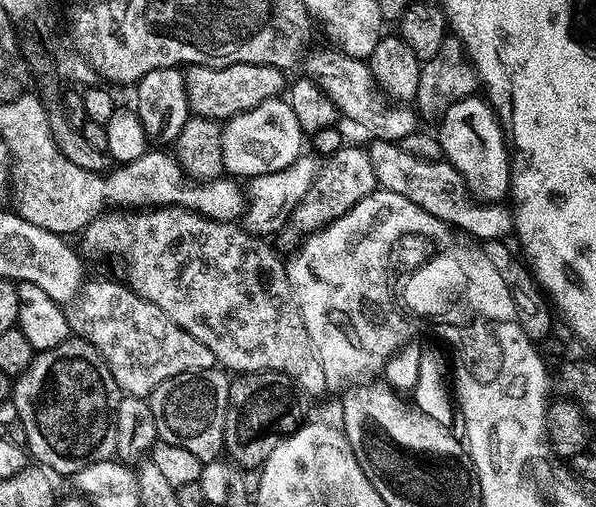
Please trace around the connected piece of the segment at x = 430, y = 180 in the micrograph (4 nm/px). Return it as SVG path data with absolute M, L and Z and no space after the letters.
M374 139L371 144L368 150L372 173L376 173L381 190L408 197L408 201L412 201L424 213L432 213L432 217L444 221L451 229L465 233L471 240L502 239L513 232L514 216L511 208L502 203L484 203L475 199L460 173L450 163L429 163L420 157L412 157L412 153L404 153L402 146L387 139Z

